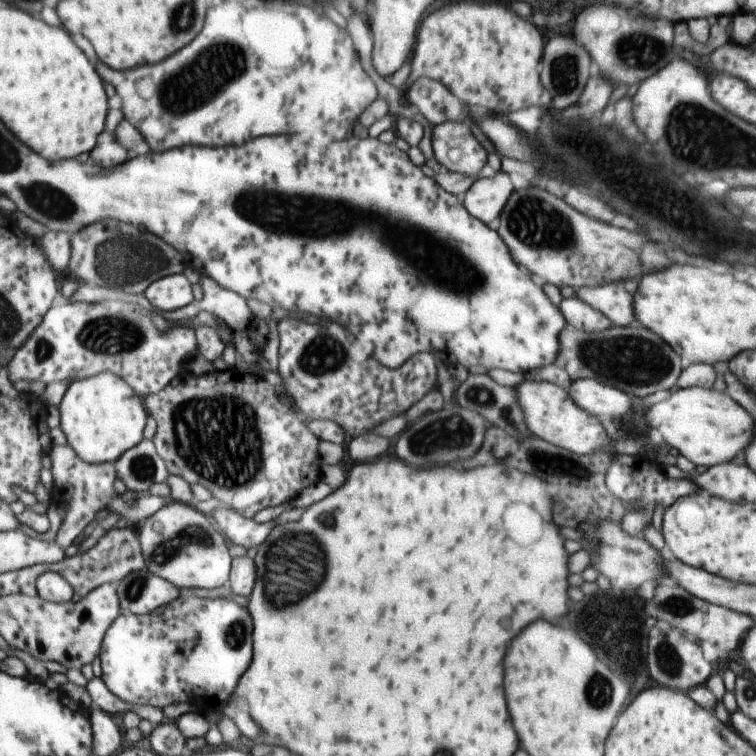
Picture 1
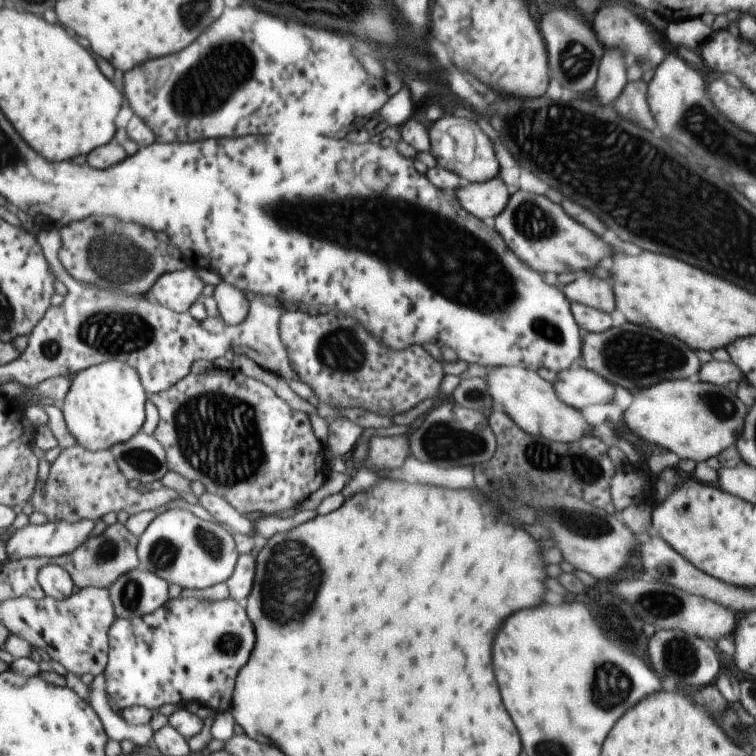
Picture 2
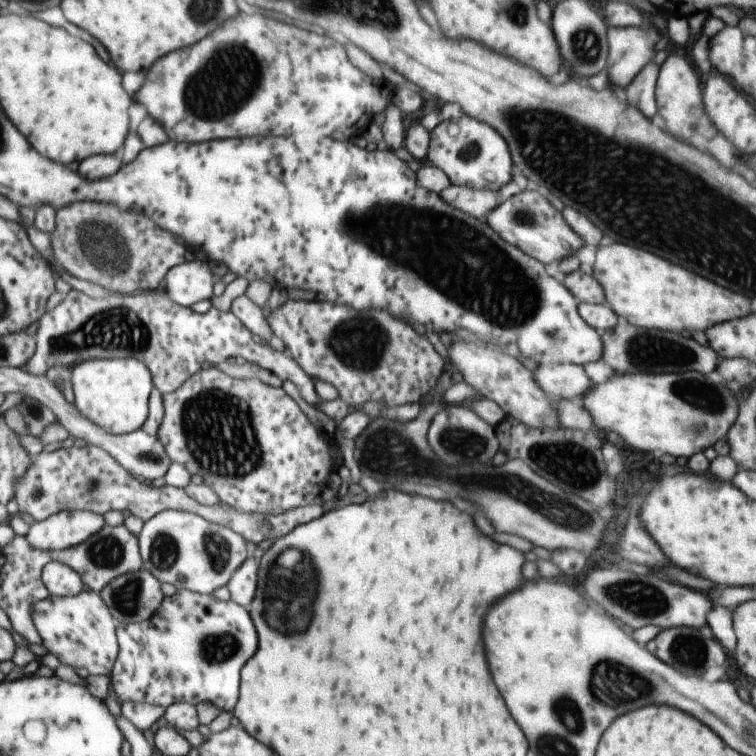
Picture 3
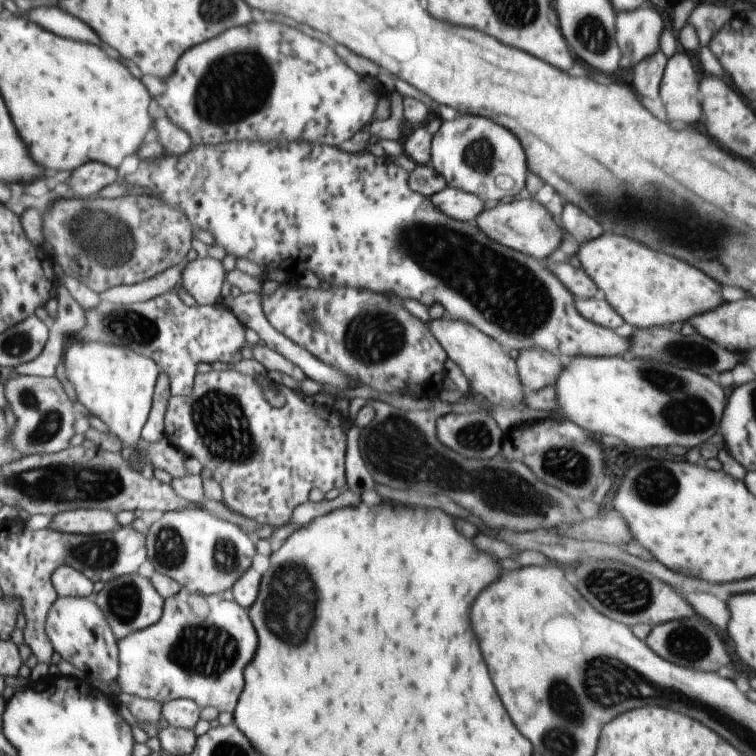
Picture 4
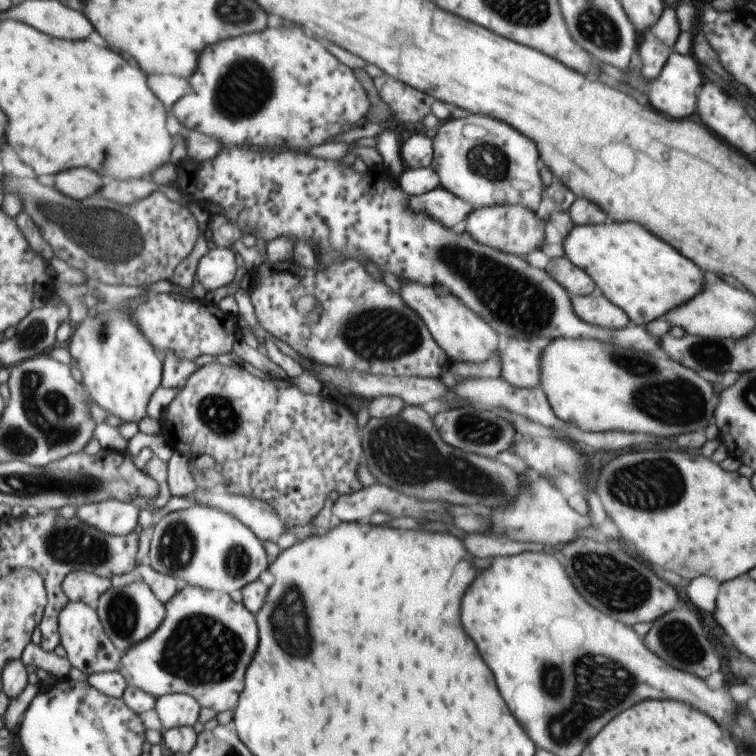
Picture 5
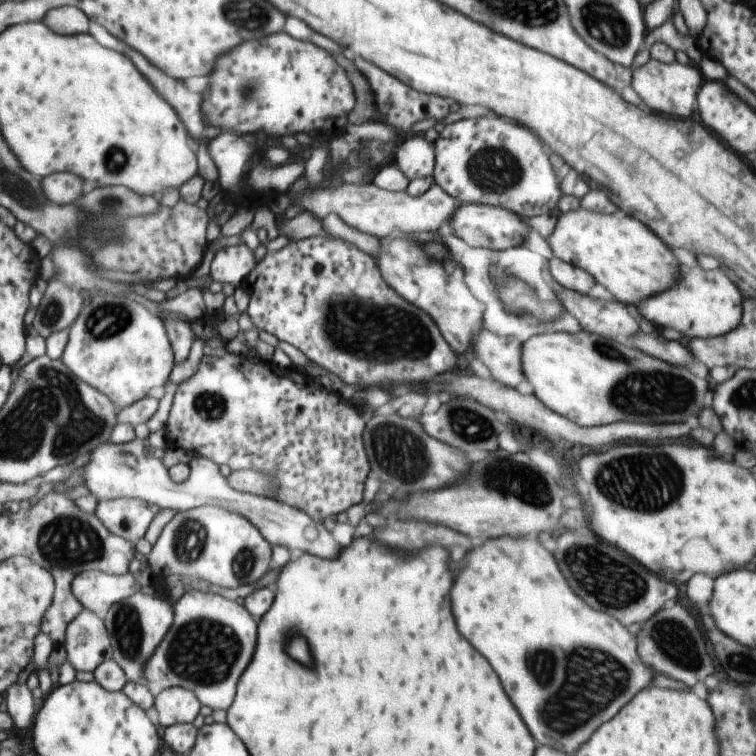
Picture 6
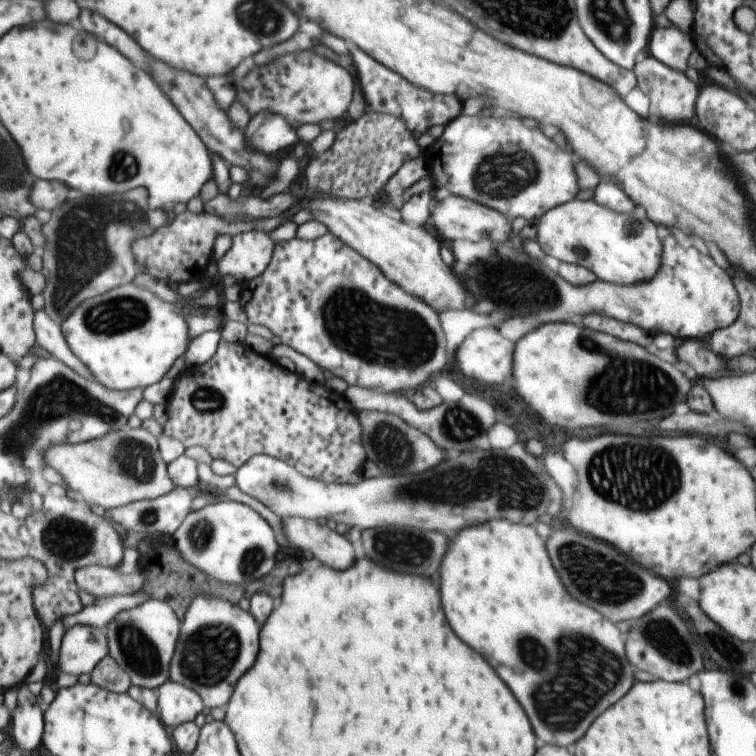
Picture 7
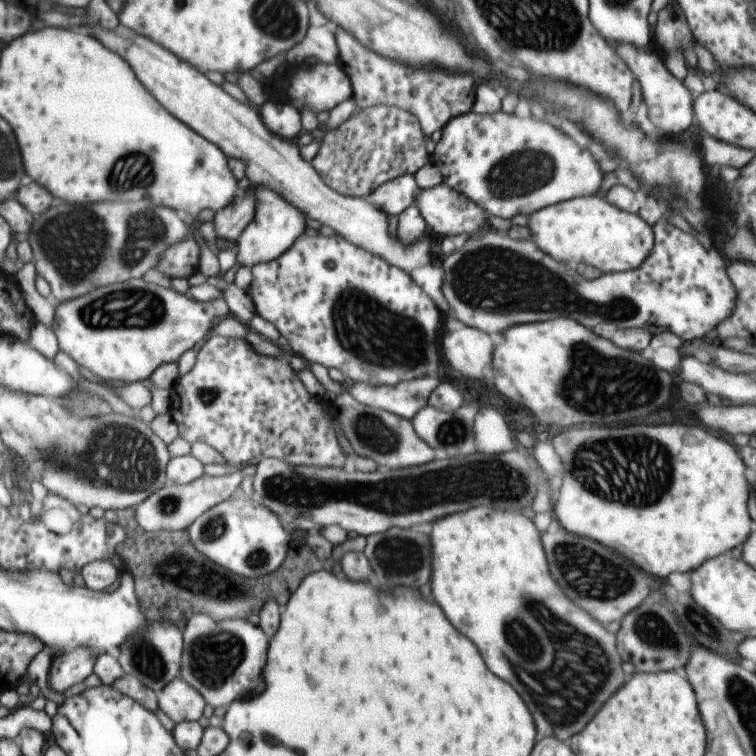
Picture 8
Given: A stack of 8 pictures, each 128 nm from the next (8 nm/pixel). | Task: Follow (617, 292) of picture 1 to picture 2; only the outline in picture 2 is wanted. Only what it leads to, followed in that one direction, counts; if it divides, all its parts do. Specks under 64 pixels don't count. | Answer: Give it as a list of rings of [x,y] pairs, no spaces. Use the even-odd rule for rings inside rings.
[[[582,273],[565,285],[563,290],[567,290],[567,298],[571,298],[571,302],[584,304],[607,314],[615,310],[613,286],[608,279],[603,280],[590,273]]]

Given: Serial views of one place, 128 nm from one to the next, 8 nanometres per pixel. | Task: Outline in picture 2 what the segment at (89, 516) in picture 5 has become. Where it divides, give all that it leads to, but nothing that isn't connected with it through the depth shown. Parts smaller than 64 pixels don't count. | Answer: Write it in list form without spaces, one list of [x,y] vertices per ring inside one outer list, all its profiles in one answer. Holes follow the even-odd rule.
[[[66,520],[47,521],[45,524],[28,524],[16,529],[4,545],[4,552],[9,560],[25,560],[25,558],[55,558],[67,556],[75,552],[82,544],[87,542],[91,536],[95,524],[91,520],[77,520],[69,522]]]

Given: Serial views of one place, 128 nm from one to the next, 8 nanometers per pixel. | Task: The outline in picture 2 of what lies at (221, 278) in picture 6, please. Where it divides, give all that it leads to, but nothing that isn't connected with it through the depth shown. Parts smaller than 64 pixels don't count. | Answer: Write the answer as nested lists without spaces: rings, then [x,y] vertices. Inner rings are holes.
[[[188,266],[185,270],[164,274],[149,295],[175,312],[187,313],[195,302],[201,301],[201,288],[203,282],[196,269]]]

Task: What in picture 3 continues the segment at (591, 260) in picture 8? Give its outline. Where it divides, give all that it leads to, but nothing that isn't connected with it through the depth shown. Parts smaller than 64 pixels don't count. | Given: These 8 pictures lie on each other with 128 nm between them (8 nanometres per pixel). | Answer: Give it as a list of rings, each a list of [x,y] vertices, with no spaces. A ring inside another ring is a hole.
[[[625,244],[599,246],[591,265],[593,278],[599,282],[604,302],[616,314],[634,327],[667,332],[705,332],[708,328],[751,314],[747,298],[726,290],[686,267],[661,260],[655,254],[631,248]]]

